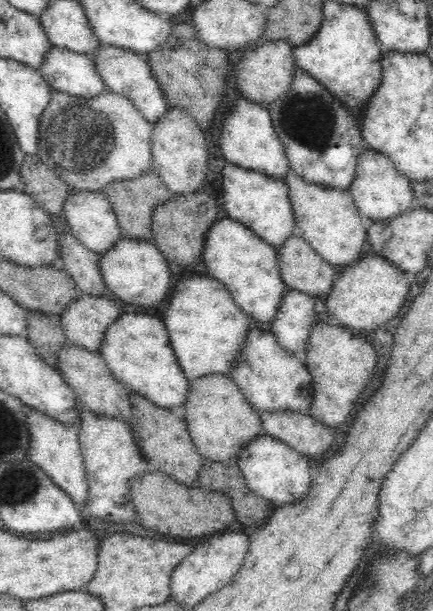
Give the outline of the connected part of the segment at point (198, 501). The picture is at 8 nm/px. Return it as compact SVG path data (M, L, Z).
M146 472L130 481L130 496L135 505L137 521L152 534L194 539L221 533L238 526L235 511L227 494L195 485L186 487L162 472Z

